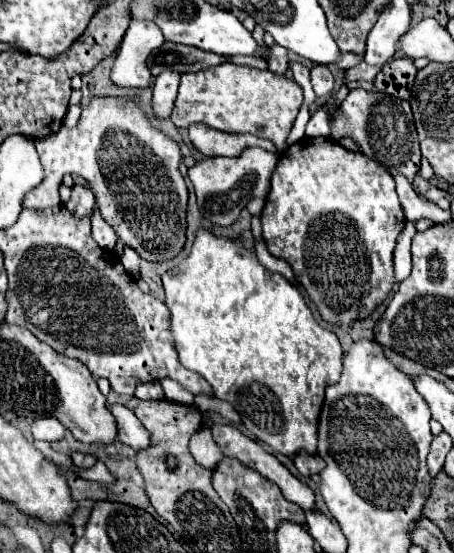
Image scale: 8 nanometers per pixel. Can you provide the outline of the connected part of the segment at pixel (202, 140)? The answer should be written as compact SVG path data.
M207 124L189 126L189 138L193 146L207 158L213 158L213 156L237 158L249 146L259 146L267 152L277 152L277 148L265 138L259 138L253 134L229 134L229 132L209 128Z

